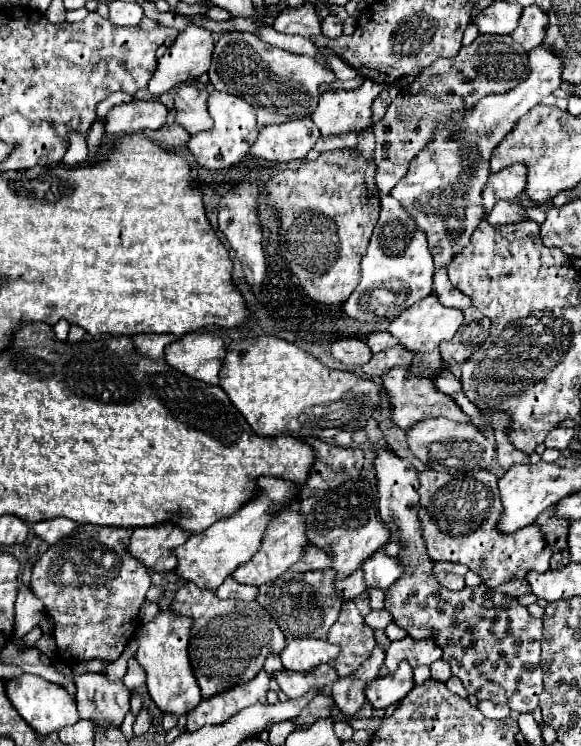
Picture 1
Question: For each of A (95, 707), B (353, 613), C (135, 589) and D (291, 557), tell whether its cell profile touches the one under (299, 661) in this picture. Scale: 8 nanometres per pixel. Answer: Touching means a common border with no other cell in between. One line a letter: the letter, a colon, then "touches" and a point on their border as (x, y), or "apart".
A: apart
B: touches (339, 647)
C: apart
D: apart

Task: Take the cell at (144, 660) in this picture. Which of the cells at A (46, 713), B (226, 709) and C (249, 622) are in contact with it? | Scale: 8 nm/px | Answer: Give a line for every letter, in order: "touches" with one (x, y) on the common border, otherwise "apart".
A: apart
B: touches (193, 707)
C: touches (188, 647)

